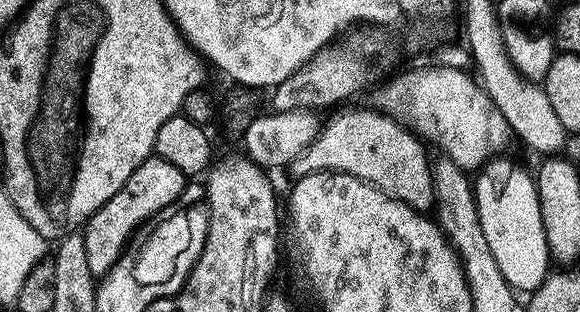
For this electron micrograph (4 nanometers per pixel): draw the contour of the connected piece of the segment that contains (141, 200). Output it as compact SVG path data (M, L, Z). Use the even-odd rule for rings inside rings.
M157 156L146 158L144 164L140 164L140 168L132 172L132 176L128 176L124 188L120 188L120 192L116 192L112 200L105 202L84 227L84 248L88 252L88 268L92 268L95 276L107 274L118 263L118 257L127 249L131 239L139 233L140 227L173 206L182 195L187 181L187 175L182 174L180 168L175 168L168 164L168 160Z

